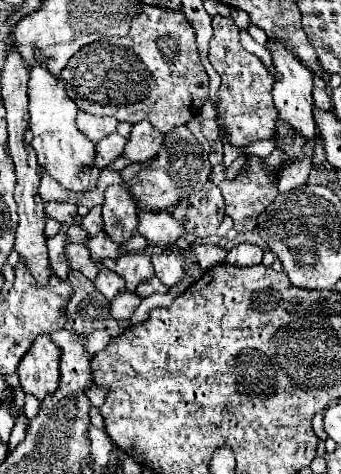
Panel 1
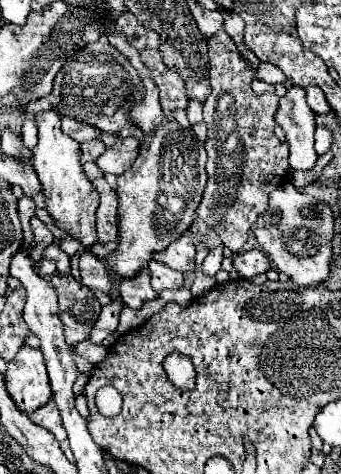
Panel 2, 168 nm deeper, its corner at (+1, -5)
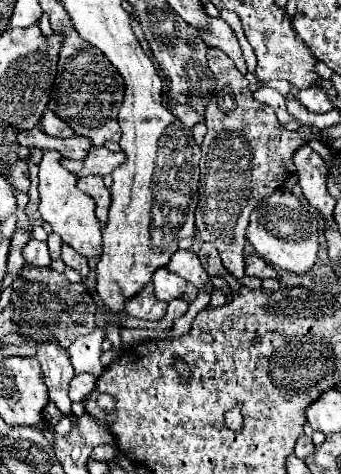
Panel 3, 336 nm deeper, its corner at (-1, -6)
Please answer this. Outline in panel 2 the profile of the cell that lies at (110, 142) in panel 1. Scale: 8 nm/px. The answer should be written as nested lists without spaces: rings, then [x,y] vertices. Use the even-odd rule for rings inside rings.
[[[98,138],[88,140],[88,142],[82,142],[82,144],[80,144],[80,154],[82,154],[82,156],[80,156],[80,162],[86,164],[86,162],[96,160],[96,158],[102,154],[102,150],[106,150],[106,148],[104,148],[102,140],[98,140]]]

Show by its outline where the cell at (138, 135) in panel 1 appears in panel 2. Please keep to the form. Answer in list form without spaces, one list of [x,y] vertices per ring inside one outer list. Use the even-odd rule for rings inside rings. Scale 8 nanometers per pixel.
[[[118,138],[112,148],[106,148],[104,154],[100,154],[96,158],[96,164],[104,174],[118,176],[134,164],[136,156],[138,156],[138,140],[136,138]]]

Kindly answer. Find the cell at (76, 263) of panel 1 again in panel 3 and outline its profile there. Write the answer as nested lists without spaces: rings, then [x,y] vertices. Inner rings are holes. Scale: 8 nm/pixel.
[[[30,239],[28,245],[24,247],[24,259],[28,261],[28,265],[34,265],[34,267],[50,267],[52,263],[48,245],[36,239]]]

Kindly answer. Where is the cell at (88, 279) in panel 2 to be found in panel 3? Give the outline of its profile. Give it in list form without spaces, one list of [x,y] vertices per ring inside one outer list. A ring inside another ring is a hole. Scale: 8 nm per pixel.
[[[62,245],[62,261],[68,265],[68,267],[72,267],[72,269],[76,269],[84,279],[90,275],[90,267],[88,267],[88,261],[86,261],[86,257],[82,257],[80,253],[76,253],[70,245]]]

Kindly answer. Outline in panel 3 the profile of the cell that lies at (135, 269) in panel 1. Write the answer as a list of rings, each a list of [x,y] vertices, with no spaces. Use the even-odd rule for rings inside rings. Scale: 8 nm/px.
[[[148,283],[140,293],[136,293],[132,299],[126,301],[126,313],[138,319],[150,319],[150,321],[158,321],[164,317],[166,313],[166,305],[164,301],[156,299],[154,295],[154,287],[152,283]]]

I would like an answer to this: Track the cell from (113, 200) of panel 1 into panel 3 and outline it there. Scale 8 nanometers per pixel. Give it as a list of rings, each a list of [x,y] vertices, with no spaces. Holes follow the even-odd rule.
[[[88,175],[78,179],[78,189],[96,199],[96,217],[100,221],[100,227],[106,227],[108,221],[108,207],[110,207],[110,191],[104,187],[104,181],[100,175]]]

